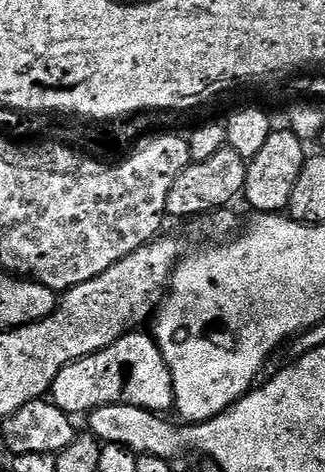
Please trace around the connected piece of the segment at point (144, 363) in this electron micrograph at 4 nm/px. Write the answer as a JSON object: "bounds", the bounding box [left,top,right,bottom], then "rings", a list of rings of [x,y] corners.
{"bounds":[50,329,175,417],"rings":[[[136,329],[129,335],[123,335],[113,345],[65,365],[53,381],[50,402],[72,417],[86,416],[98,407],[108,407],[111,403],[143,407],[156,413],[170,412],[175,406],[171,370],[155,342],[154,334],[143,333]]]}

